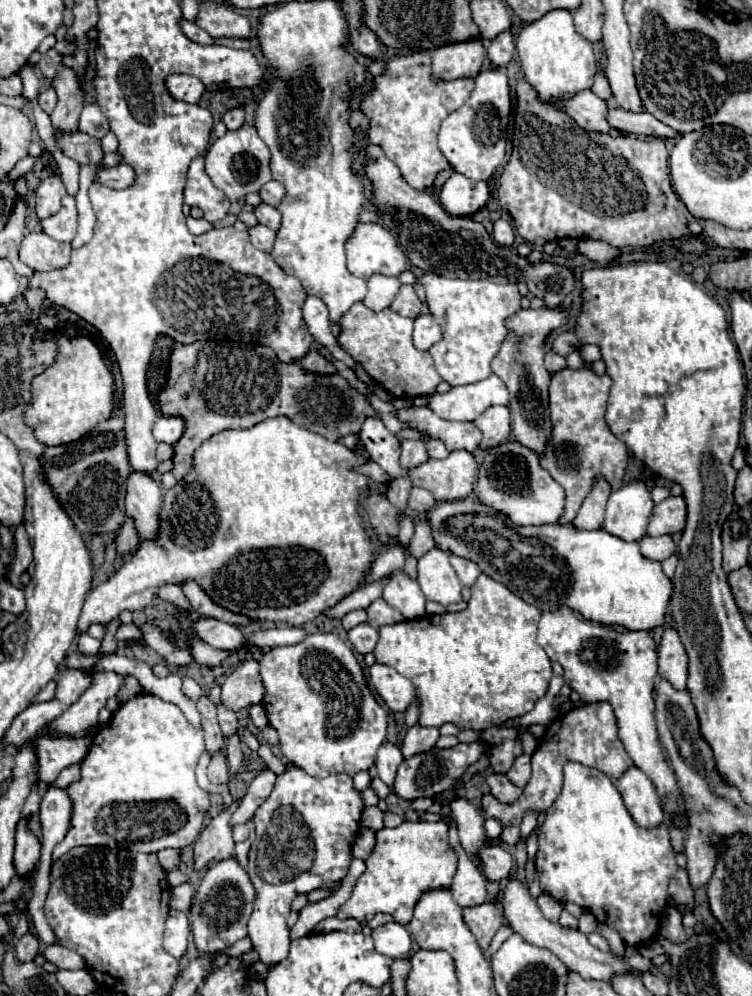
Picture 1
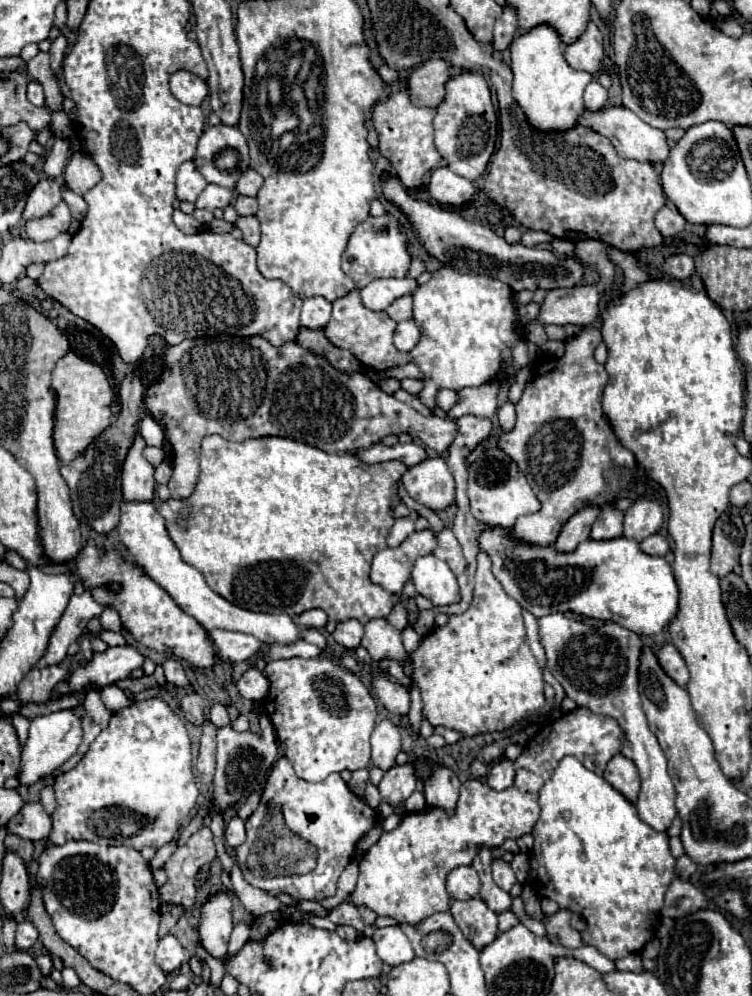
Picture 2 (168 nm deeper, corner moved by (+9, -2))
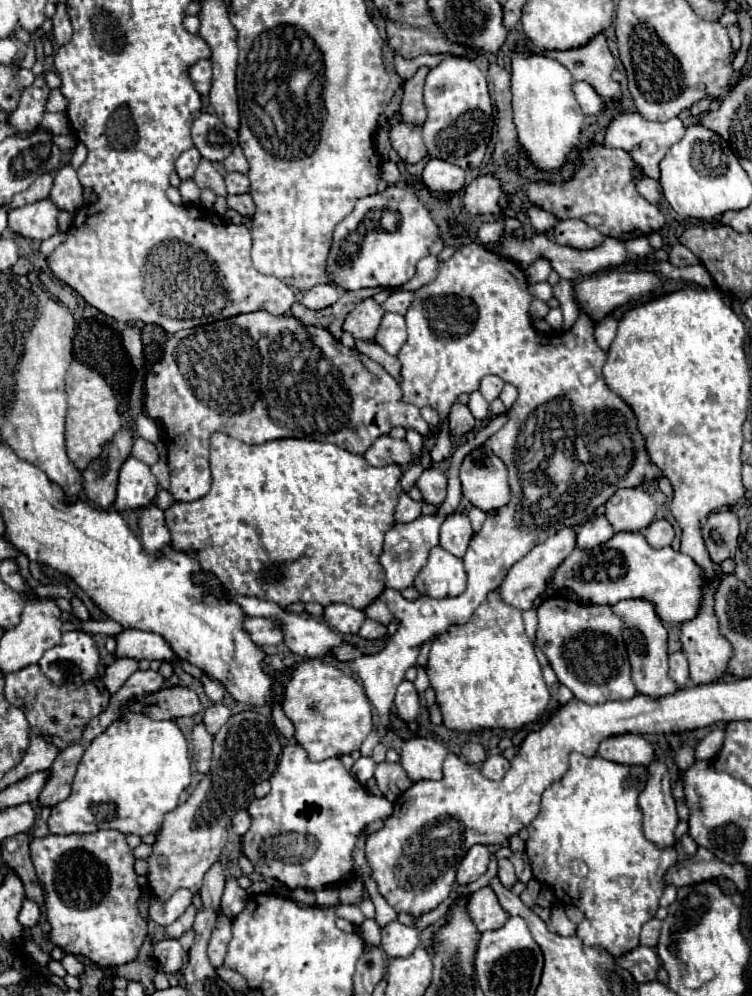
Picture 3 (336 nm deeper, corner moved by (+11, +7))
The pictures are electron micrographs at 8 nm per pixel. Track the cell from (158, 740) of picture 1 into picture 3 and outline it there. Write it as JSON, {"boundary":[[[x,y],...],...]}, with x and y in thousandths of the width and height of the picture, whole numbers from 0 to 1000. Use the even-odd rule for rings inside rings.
{"boundary":[[[168,714],[114,752],[96,786],[96,796],[69,810],[64,830],[66,836],[77,838],[122,836],[130,832],[154,832],[160,836],[168,838],[181,836],[186,840],[197,836],[210,836],[218,818],[237,810],[237,800],[242,798],[242,794],[250,792],[250,788],[253,788],[250,746],[239,730],[231,724],[207,724],[189,714]]]}

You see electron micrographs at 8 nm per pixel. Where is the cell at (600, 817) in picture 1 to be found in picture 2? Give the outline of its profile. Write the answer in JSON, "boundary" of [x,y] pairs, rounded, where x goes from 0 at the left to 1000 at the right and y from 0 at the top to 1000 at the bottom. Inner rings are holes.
{"boundary":[[[753,759],[750,763],[745,763],[745,769],[737,773],[734,781],[723,787],[723,791],[718,795],[718,811],[721,811],[721,817],[718,817],[715,825],[710,827],[710,833],[707,833],[710,851],[705,855],[705,882],[702,882],[702,888],[707,888],[718,900],[737,904],[747,914],[758,914],[758,916],[771,918],[779,924],[779,932],[774,936],[774,946],[790,950],[806,962],[822,964],[822,962],[830,962],[835,958],[851,956],[872,936],[872,914],[875,914],[875,924],[878,924],[878,912],[880,912],[880,906],[883,906],[883,898],[886,898],[894,882],[899,882],[899,861],[891,857],[888,839],[880,837],[880,835],[872,835],[862,827],[856,827],[848,821],[843,807],[830,797],[816,793],[801,779],[779,773],[774,769],[774,765],[769,765],[763,759]]]}

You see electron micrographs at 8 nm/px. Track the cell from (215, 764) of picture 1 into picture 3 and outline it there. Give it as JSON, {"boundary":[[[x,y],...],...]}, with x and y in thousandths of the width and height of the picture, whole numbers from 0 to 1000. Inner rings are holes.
{"boundary":[[[271,726],[259,728],[255,736],[255,760],[258,768],[266,776],[277,776],[279,772],[279,760],[282,760],[282,738],[274,733]]]}

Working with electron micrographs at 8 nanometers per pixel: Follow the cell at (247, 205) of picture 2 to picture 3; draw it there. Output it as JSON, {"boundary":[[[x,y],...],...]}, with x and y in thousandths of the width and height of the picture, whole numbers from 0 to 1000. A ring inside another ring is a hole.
{"boundary":[[[303,174],[301,176],[301,188],[303,188],[303,196],[332,194],[332,182],[322,174]]]}

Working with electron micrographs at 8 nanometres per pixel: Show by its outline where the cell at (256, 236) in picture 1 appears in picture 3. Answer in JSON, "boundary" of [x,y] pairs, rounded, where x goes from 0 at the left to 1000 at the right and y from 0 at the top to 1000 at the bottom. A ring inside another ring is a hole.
{"boundary":[[[330,194],[327,196],[303,196],[301,202],[303,202],[303,208],[316,212],[322,218],[335,218],[338,216],[338,202]]]}

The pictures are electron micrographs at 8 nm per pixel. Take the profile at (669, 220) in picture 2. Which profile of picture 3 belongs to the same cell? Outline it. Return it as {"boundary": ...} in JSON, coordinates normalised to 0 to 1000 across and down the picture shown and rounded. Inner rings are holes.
{"boundary":[[[855,173],[851,178],[848,178],[848,193],[858,200],[862,200],[867,206],[878,208],[879,195],[876,182],[862,178],[858,173]]]}

